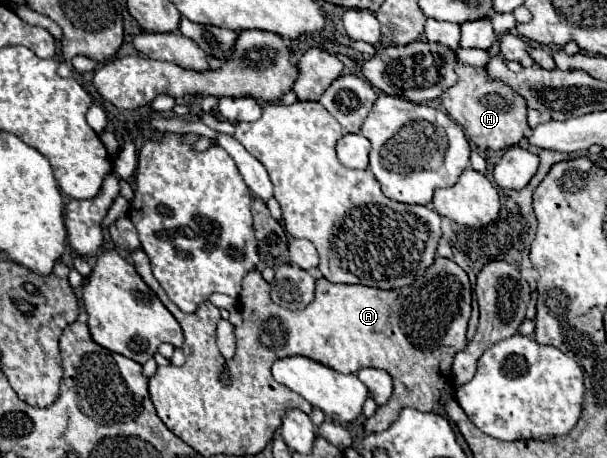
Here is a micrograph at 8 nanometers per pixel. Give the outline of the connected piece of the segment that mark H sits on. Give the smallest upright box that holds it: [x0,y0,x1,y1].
[440,64,528,150]

